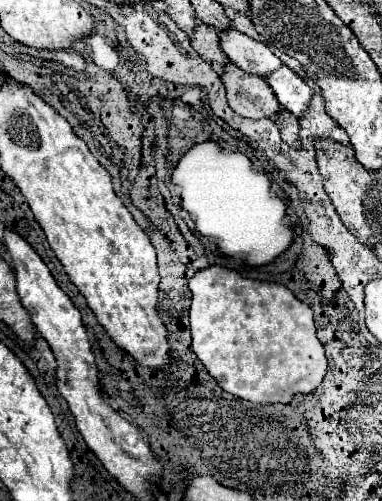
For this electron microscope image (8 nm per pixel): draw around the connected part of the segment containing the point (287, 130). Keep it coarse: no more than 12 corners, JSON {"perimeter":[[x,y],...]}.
{"perimeter":[[278,111],[274,123],[290,147],[300,147],[300,125],[290,111]]}

